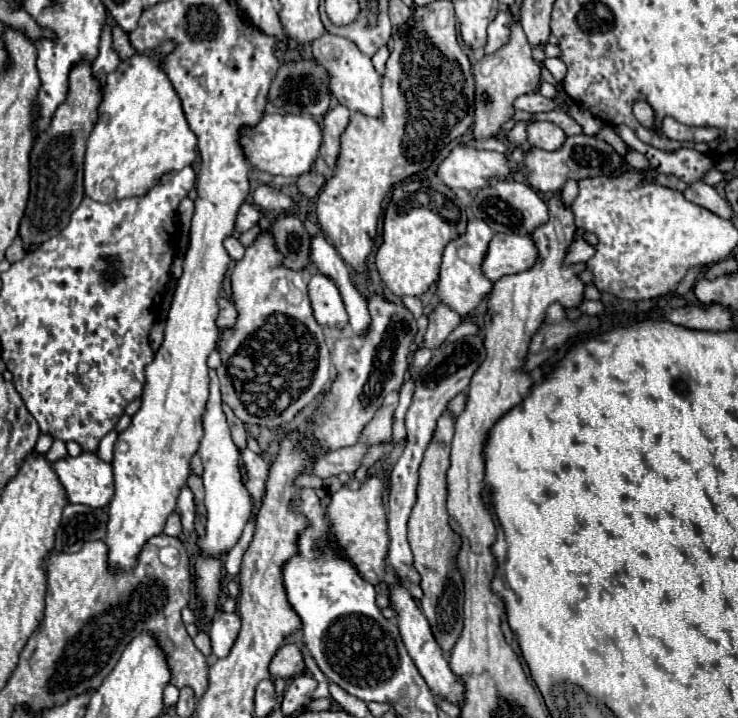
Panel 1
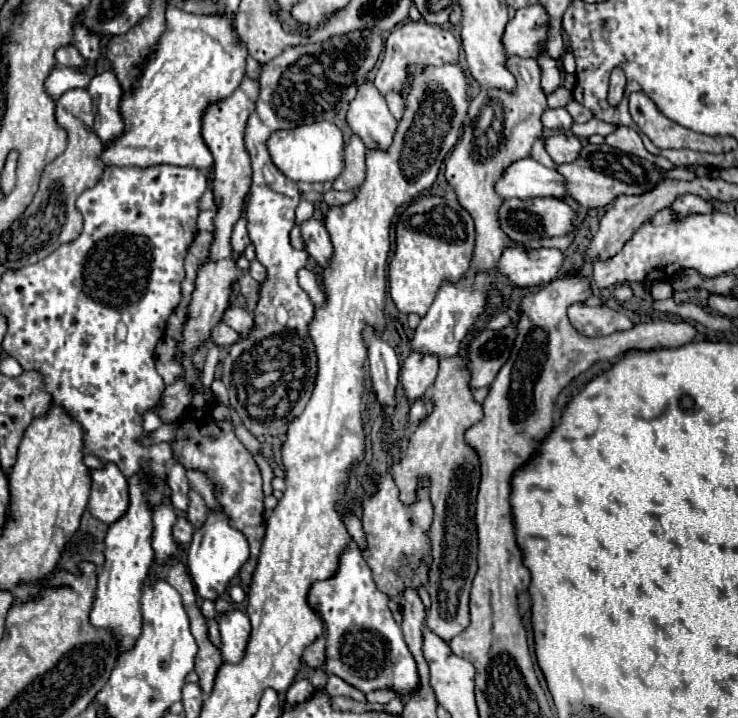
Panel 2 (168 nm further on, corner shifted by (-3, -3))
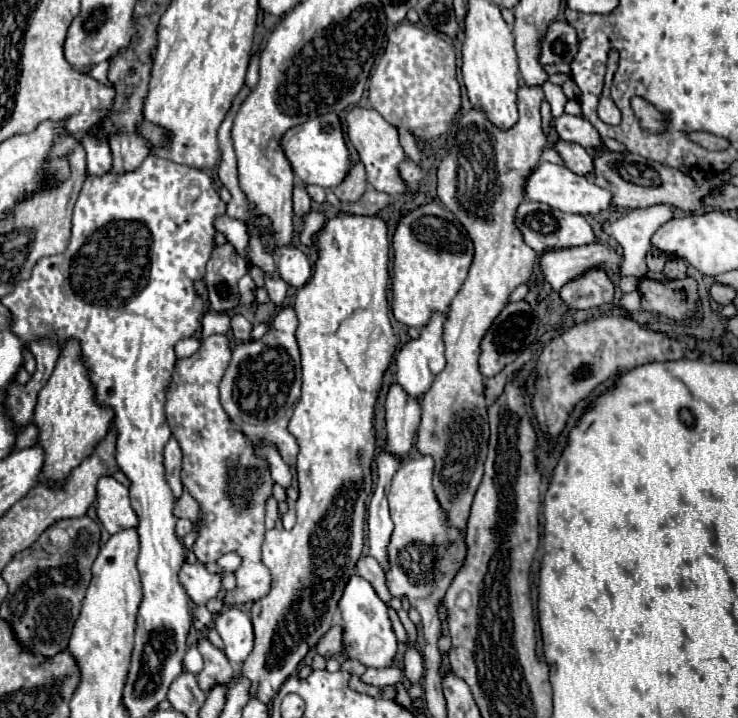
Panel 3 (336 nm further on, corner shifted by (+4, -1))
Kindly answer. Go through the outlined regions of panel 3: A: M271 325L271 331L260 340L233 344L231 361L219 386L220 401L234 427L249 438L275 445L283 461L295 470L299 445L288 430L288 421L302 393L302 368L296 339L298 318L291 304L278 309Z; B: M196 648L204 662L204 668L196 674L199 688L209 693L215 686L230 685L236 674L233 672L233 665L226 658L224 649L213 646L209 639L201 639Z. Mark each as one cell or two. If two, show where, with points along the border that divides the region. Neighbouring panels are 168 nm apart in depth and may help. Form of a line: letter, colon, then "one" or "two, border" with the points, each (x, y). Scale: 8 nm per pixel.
A: one
B: one

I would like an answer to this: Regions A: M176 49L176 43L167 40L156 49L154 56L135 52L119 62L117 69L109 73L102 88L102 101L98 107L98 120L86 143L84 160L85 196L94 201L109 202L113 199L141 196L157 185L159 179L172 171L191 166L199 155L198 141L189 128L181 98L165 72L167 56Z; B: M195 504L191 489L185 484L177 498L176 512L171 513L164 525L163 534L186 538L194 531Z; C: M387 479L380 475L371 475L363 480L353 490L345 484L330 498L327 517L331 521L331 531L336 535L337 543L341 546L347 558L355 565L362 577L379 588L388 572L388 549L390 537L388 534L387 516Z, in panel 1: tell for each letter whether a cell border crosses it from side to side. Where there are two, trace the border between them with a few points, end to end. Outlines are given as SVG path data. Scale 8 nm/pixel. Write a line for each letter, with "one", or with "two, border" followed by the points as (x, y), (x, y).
A: one
B: two, border (175, 512), (180, 517), (181, 535), (183, 537)
C: one

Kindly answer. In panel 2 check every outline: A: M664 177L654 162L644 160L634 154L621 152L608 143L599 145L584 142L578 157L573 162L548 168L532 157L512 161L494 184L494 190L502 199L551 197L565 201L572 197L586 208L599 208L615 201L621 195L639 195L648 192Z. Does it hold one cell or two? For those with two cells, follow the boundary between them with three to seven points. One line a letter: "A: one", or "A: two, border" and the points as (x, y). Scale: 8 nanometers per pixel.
A: two, border (555, 168), (563, 178), (563, 186), (569, 196)

